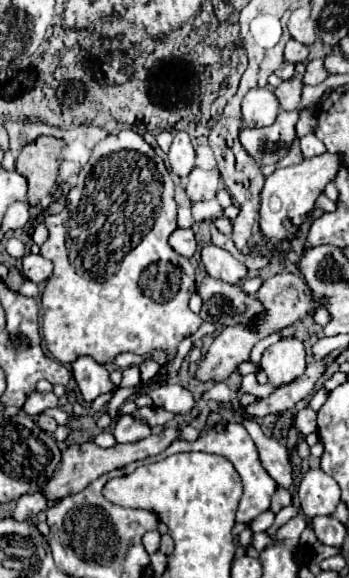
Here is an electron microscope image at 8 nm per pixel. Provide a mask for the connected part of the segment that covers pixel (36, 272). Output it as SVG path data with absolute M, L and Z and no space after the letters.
M26 255L22 259L22 275L34 283L44 283L52 275L52 261L42 255Z

